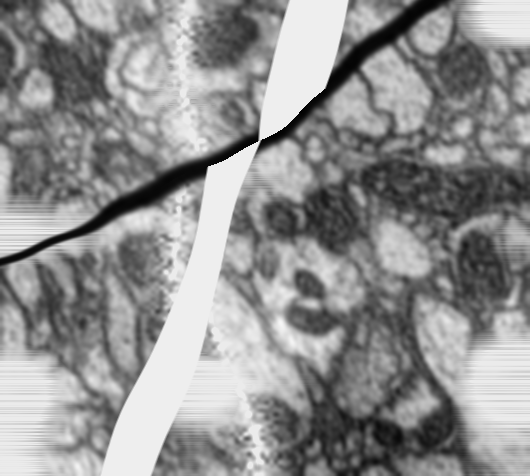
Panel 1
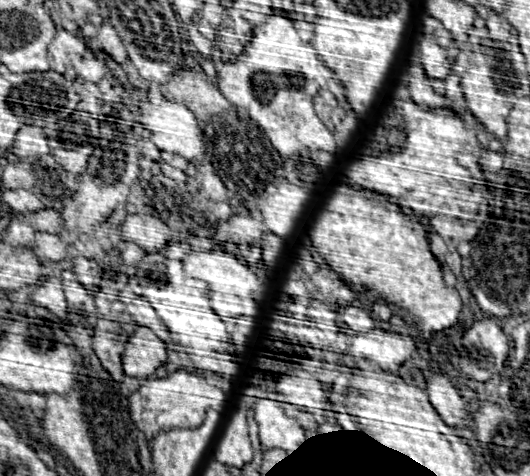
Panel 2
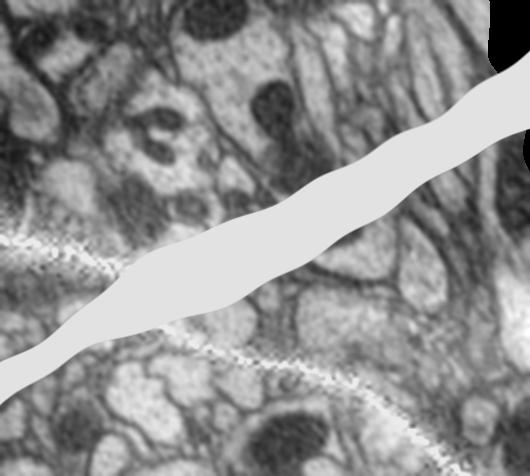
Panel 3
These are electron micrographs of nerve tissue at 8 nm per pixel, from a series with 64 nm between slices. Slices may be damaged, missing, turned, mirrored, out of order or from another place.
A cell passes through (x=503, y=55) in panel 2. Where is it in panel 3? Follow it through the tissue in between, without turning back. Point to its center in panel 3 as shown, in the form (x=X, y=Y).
(x=452, y=192)

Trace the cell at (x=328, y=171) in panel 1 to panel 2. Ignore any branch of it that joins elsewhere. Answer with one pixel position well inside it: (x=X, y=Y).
(x=235, y=230)

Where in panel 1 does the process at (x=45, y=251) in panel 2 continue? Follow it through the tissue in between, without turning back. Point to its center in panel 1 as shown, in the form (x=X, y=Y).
(x=522, y=126)

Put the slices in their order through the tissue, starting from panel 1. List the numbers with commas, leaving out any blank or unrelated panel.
1, 3, 2

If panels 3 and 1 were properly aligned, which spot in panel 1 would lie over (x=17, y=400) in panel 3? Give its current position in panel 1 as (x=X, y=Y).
(x=524, y=104)

